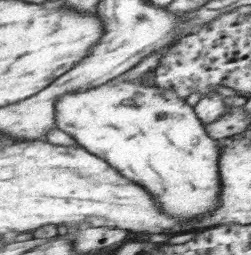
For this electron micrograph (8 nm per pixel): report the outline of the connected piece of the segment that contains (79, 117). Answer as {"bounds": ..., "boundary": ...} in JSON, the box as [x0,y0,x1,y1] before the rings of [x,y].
{"bounds":[56,74,219,221],"boundary":[[[124,74],[103,85],[62,95],[56,105],[56,124],[78,145],[151,189],[167,213],[189,221],[219,207],[219,139],[207,133],[196,109],[174,89],[127,81]]]}

